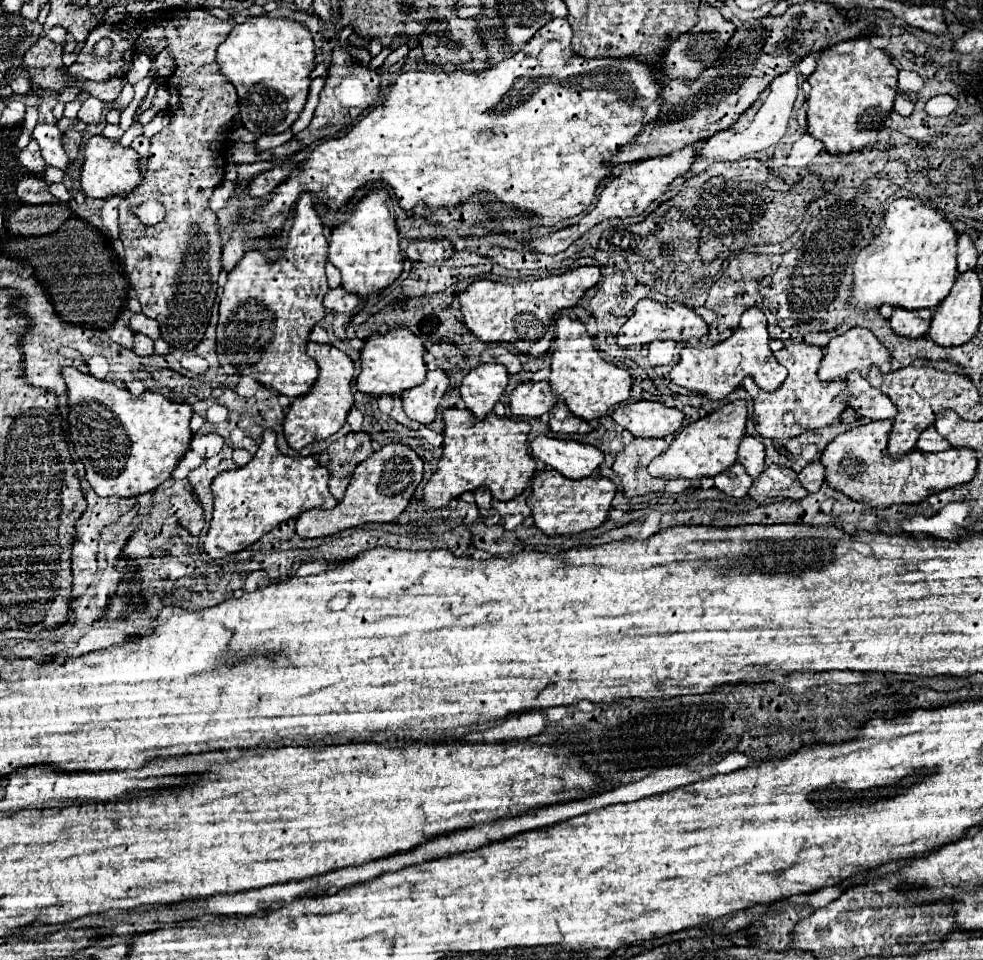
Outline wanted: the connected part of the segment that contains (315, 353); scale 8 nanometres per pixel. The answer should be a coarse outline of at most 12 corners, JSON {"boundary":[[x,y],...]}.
{"boundary":[[307,344],[319,378],[283,422],[295,450],[339,432],[355,402],[351,358]]}

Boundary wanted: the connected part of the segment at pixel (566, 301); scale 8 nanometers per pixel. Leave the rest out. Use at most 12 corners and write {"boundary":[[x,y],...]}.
{"boundary":[[583,266],[519,284],[477,280],[459,294],[481,342],[543,358],[555,314],[601,272]]}

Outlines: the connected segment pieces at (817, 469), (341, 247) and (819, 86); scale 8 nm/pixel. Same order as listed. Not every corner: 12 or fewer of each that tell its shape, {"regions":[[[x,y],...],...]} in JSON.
{"regions":[[[821,462],[807,464],[799,482],[807,492],[817,492],[825,482]],[[373,190],[329,238],[343,288],[365,300],[403,272],[389,194]],[[839,42],[807,78],[829,154],[875,142],[897,96],[887,52]]]}

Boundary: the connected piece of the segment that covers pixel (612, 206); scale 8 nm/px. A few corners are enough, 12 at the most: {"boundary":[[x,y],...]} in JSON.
{"boundary":[[697,146],[637,162],[603,190],[575,226],[527,246],[567,250],[607,218],[641,214],[685,178]]}

